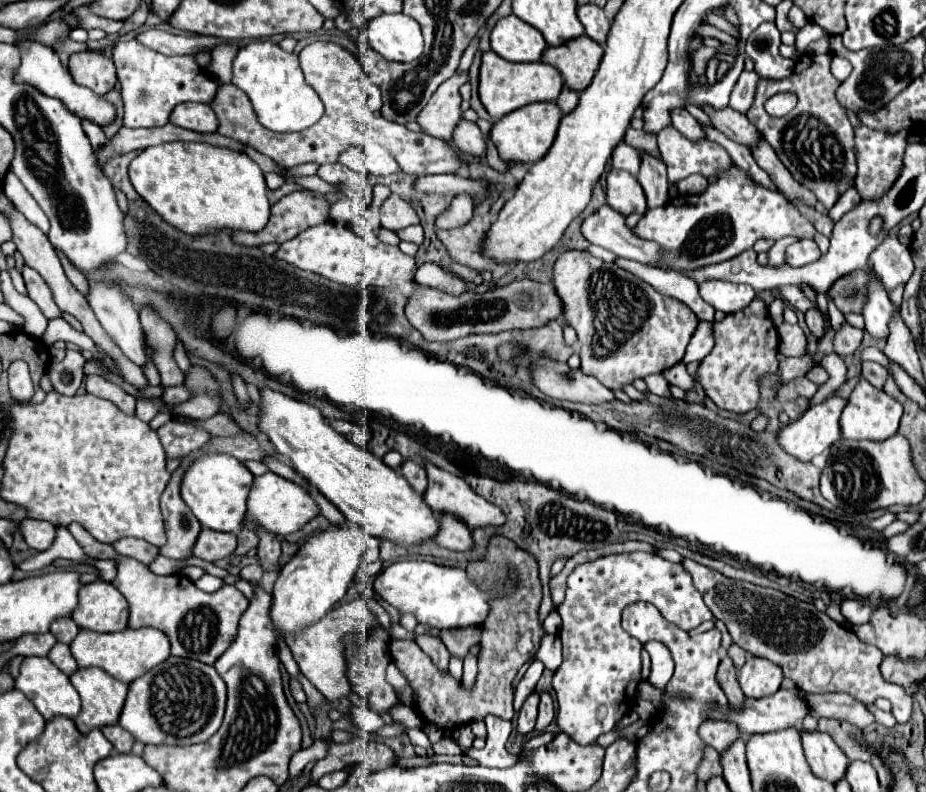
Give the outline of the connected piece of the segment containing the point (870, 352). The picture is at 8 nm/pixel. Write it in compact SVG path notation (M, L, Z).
M869 347L864 349L861 352L861 358L864 361L874 361L881 364L885 367L888 371L890 370L891 360L885 356L883 352L878 350L876 347Z

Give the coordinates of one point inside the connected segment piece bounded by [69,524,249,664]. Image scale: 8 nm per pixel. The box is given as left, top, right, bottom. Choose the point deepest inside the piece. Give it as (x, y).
(200, 625)

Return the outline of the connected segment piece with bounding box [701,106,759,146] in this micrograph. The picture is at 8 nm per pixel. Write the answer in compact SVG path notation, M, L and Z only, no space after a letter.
M725 106L721 112L709 112L709 108L701 108L701 110L709 116L711 124L719 132L723 132L727 138L731 138L739 144L745 144L745 146L751 146L759 140L757 128L753 128L753 124L749 124L745 114L733 110L731 106Z

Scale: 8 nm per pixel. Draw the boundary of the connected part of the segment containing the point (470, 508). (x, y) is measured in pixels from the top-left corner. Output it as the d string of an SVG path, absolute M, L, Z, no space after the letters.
M419 458L421 460L421 466L427 470L427 478L429 478L429 484L427 484L427 490L425 490L425 494L423 494L423 500L425 500L425 504L429 506L429 508L433 508L435 512L449 512L449 514L455 514L455 516L459 516L469 528L479 528L479 526L501 526L503 522L505 522L505 514L497 508L497 506L493 506L493 504L489 504L485 498L481 498L481 496L477 496L471 488L469 488L469 484L463 480L463 478L459 478L459 476L455 476L455 474L451 474L451 472L445 472L445 470L441 470L441 468L437 468L433 462L429 462L429 460L425 460L425 458Z

